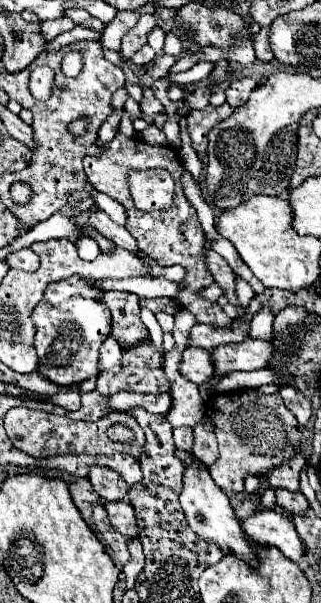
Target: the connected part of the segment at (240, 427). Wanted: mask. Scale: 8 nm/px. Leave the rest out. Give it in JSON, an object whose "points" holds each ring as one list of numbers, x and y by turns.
{"points":[[244,389,236,393,214,395,206,401,206,415,214,425,220,447,220,457,214,465,210,465,210,475,226,493,244,491,244,479,248,475,268,473,302,451,302,433,298,421,286,409,278,393,262,395,256,389]]}

